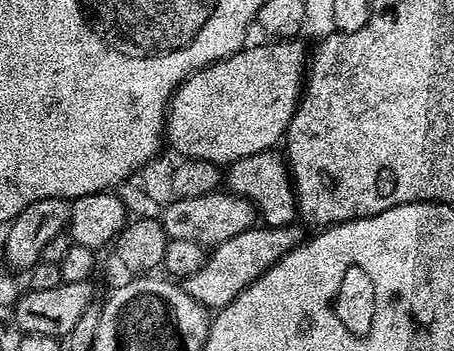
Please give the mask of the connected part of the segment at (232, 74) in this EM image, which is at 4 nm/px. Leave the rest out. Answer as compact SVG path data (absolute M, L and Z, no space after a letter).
M300 39L288 40L269 40L261 44L246 45L241 51L235 52L225 60L219 60L215 64L209 64L204 68L196 69L186 79L179 84L171 96L171 101L167 108L167 117L164 120L164 135L168 145L179 154L180 157L192 160L211 161L220 166L235 161L237 158L248 157L249 154L270 151L275 142L284 137L287 126L292 120L296 106L299 104L299 98L302 96L302 87L305 83L305 73L307 65L307 49L299 42Z

